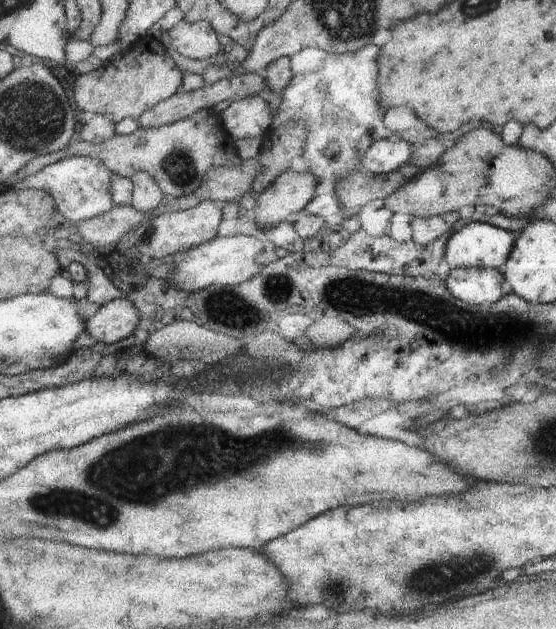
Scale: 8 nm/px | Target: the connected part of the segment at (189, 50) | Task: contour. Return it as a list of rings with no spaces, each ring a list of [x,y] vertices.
[[[182,20],[168,34],[172,49],[186,58],[198,59],[203,63],[220,58],[223,46],[218,40],[217,29],[210,22]]]

